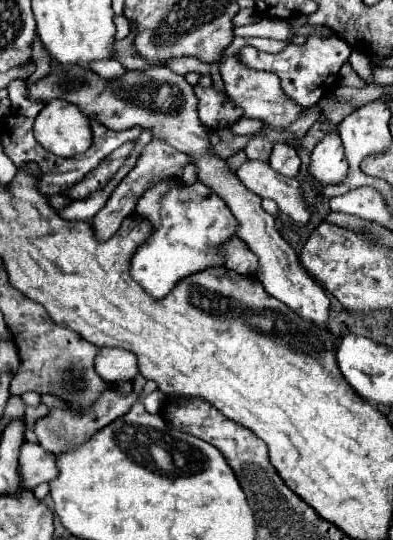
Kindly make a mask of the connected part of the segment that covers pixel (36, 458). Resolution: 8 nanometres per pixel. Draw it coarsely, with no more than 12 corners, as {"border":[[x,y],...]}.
{"border":[[27,440],[21,444],[19,476],[27,490],[59,474],[55,456]]}

